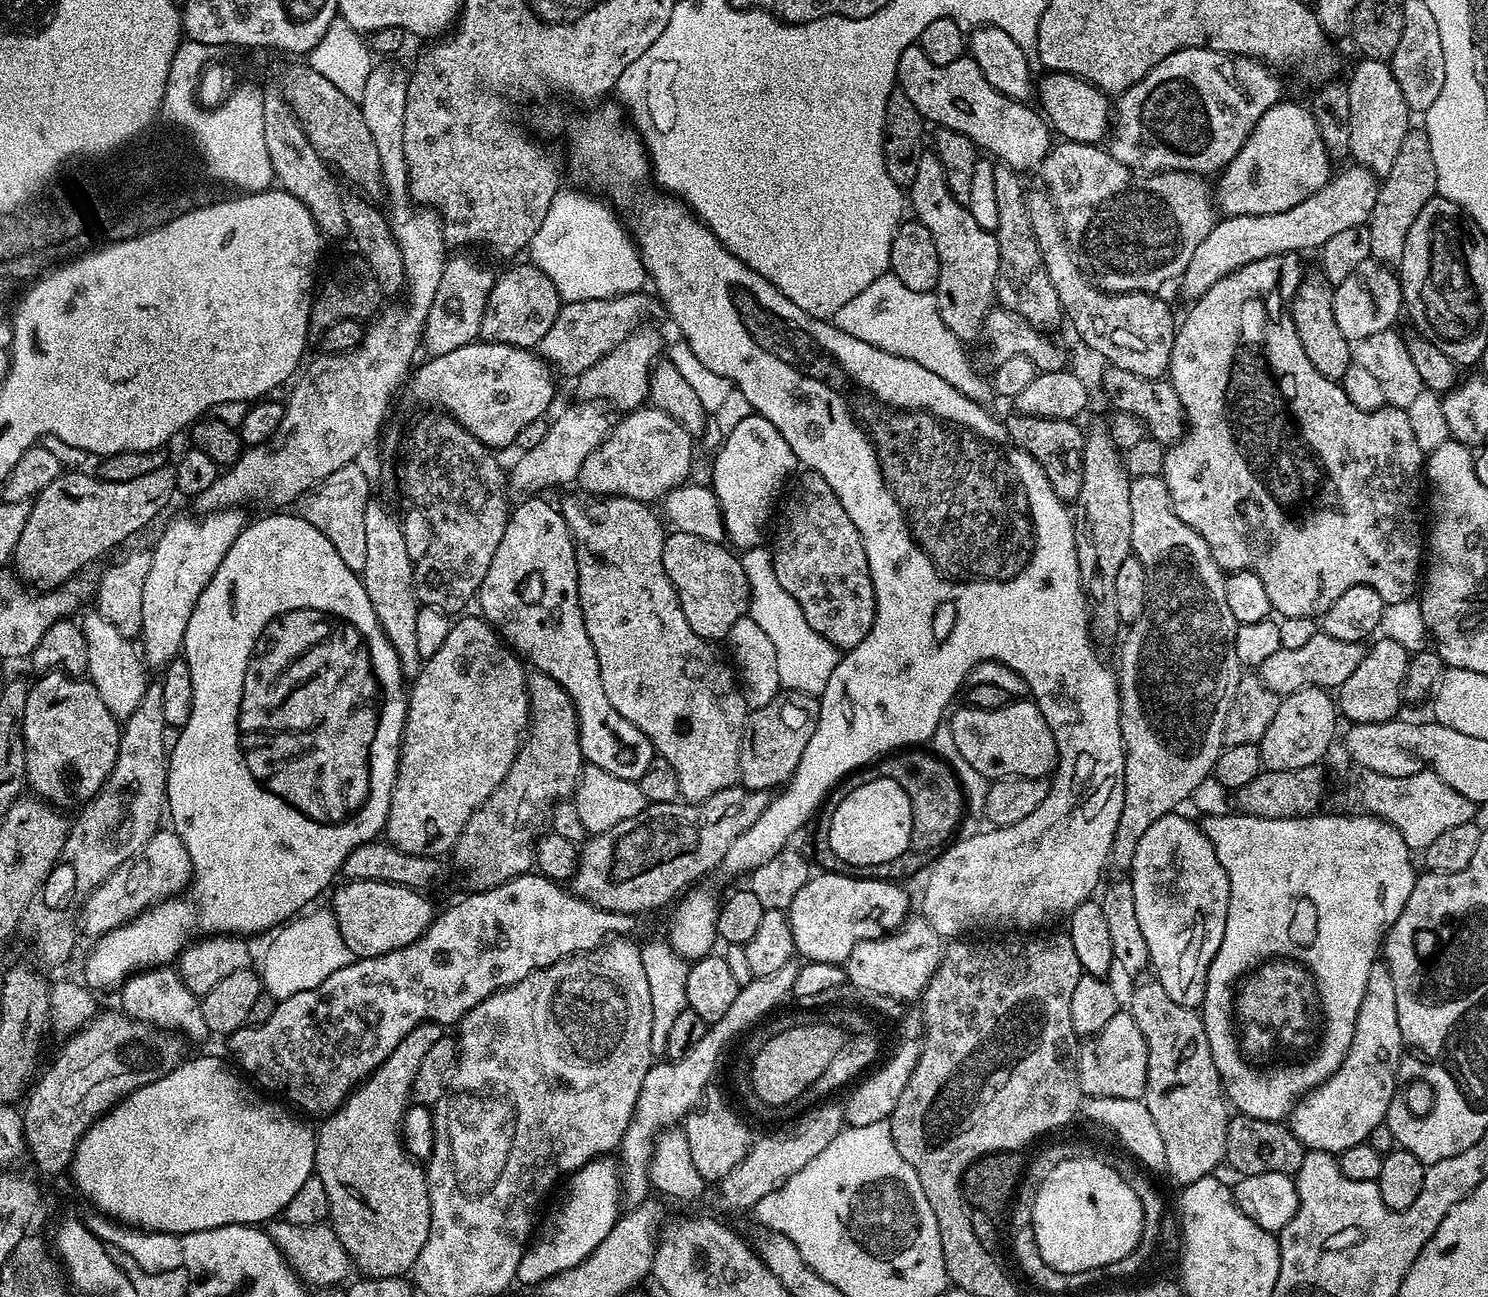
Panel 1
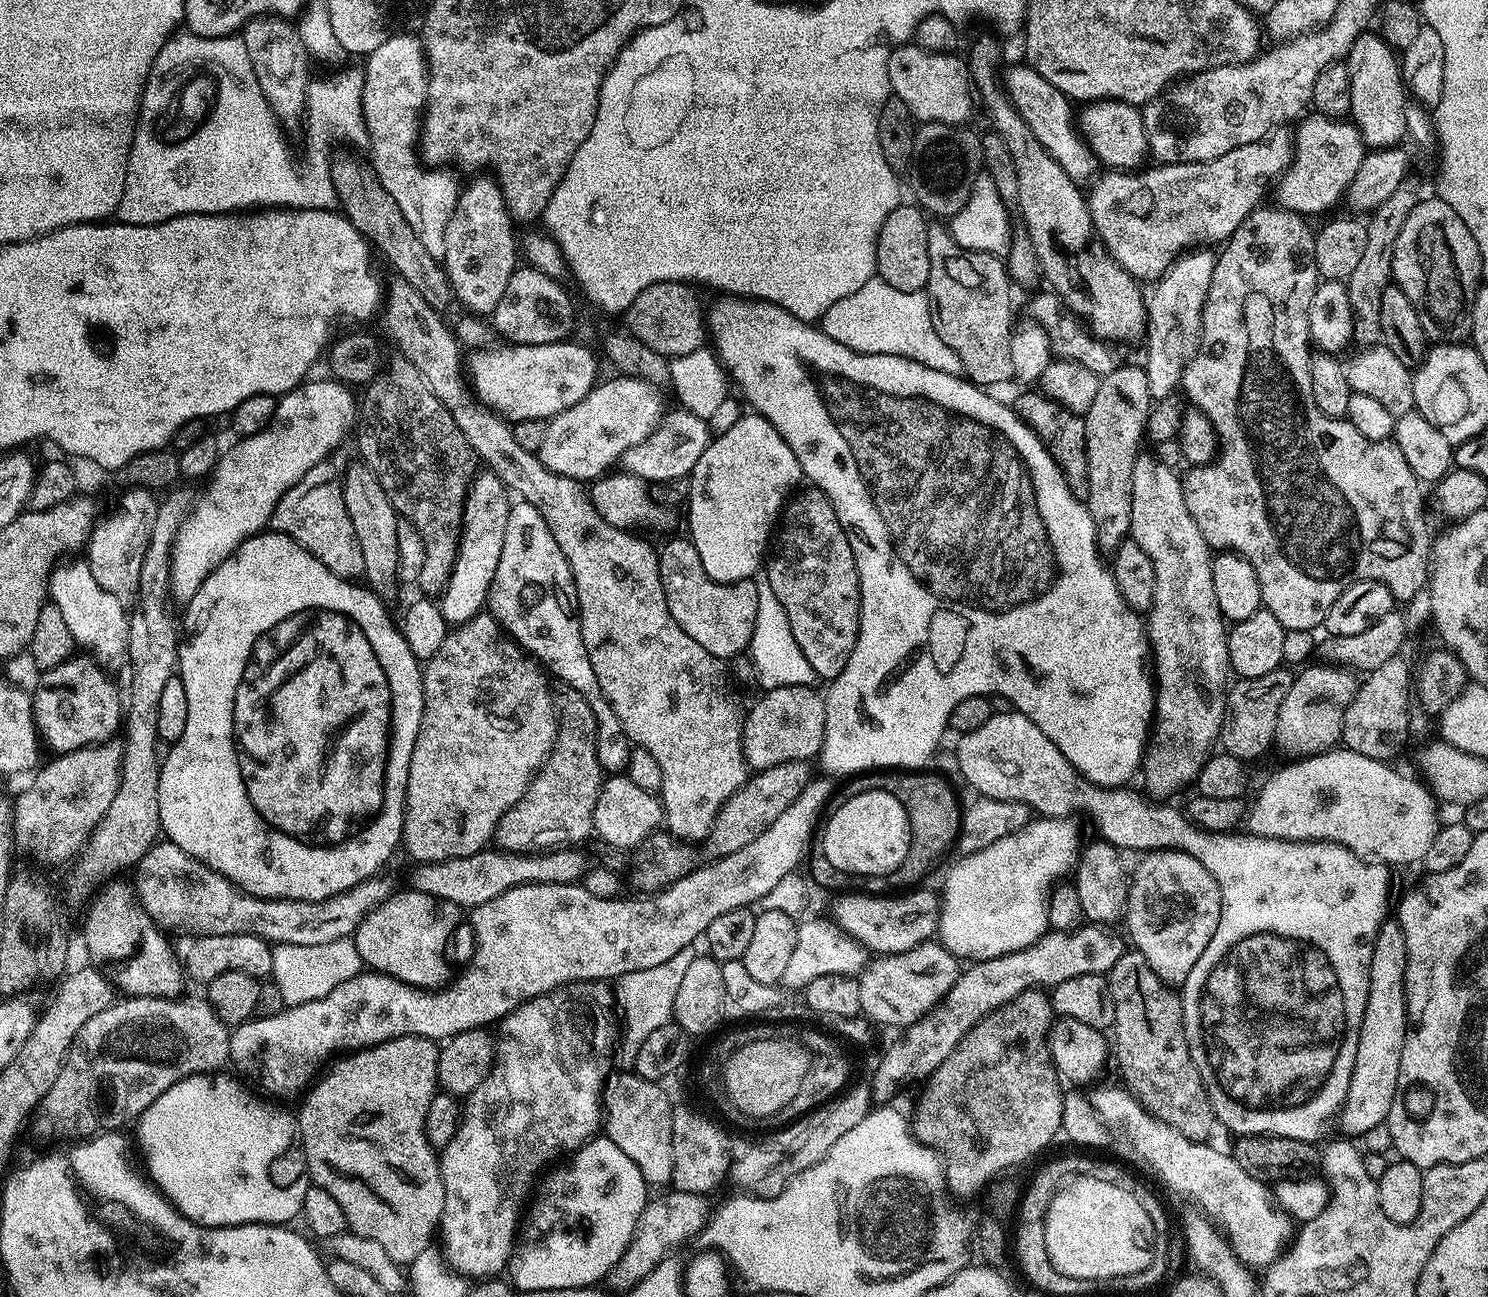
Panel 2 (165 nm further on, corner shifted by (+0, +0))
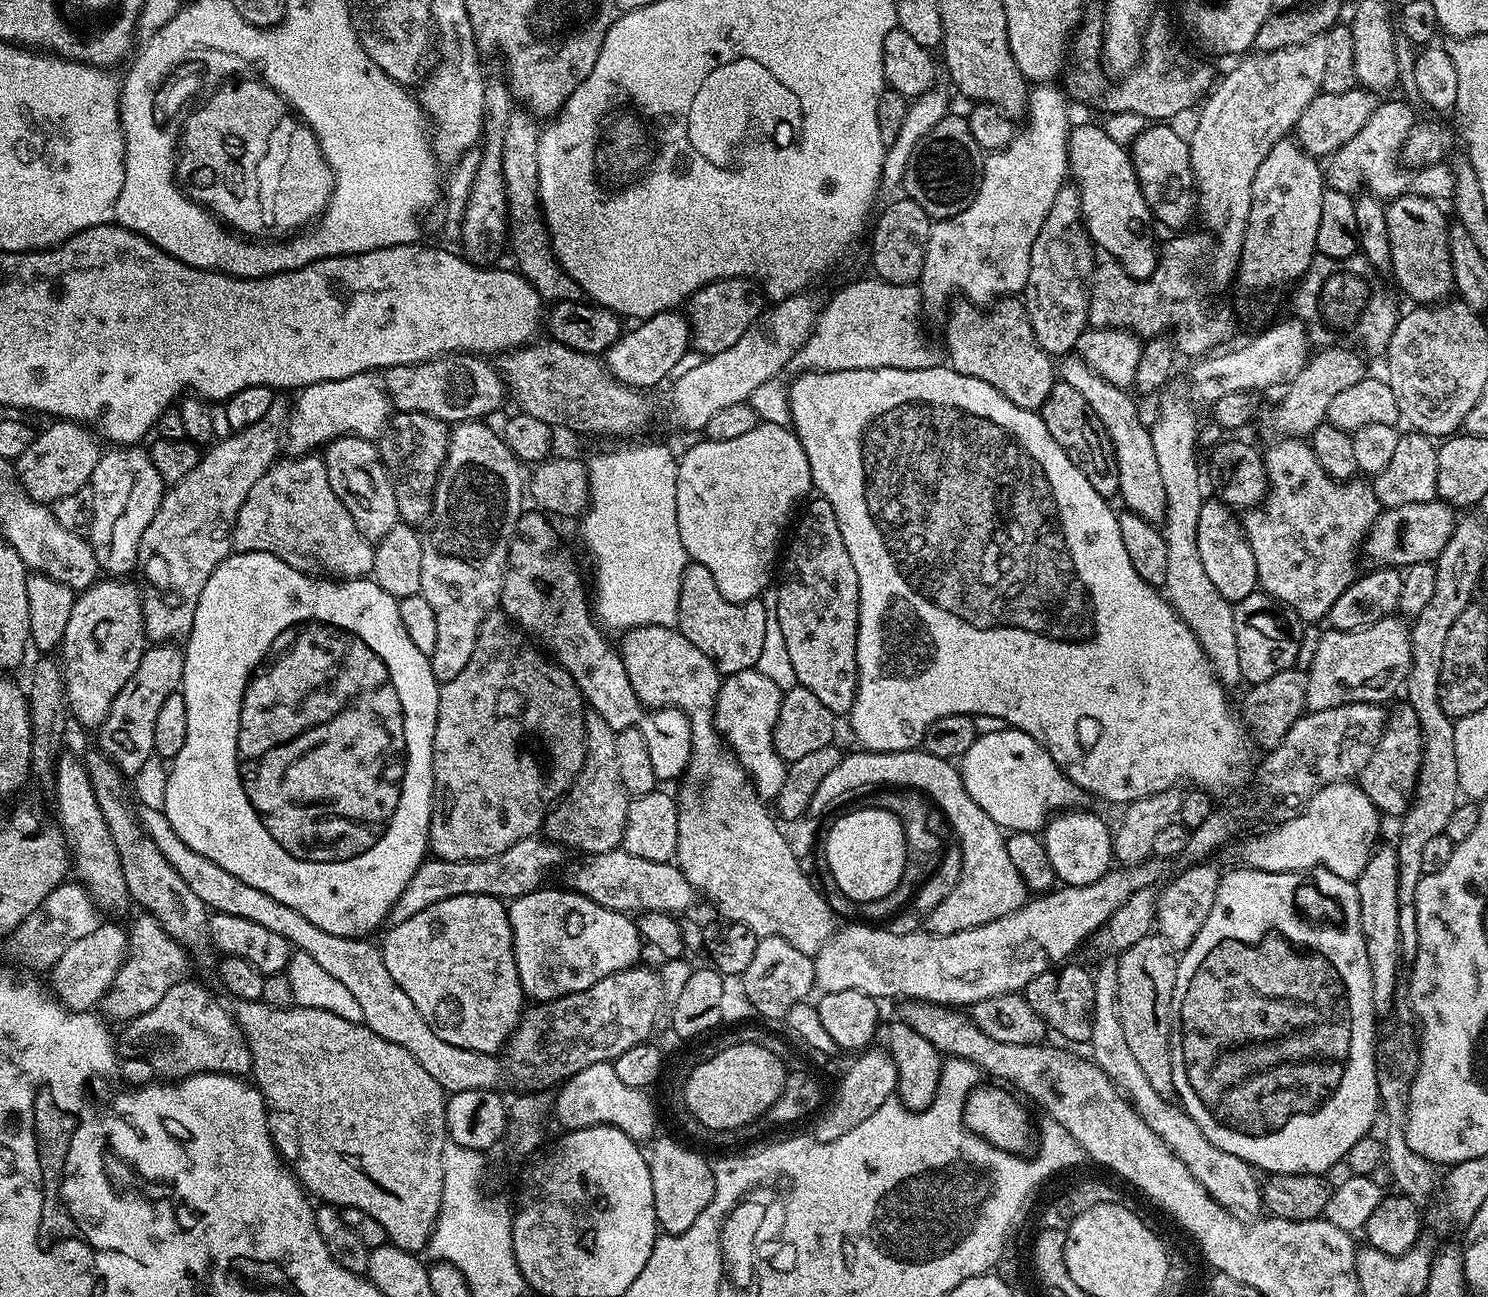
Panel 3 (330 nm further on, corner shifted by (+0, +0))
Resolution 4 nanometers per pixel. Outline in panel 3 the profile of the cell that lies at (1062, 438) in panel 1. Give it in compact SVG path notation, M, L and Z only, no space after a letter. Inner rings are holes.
M1057 382L1052 385L1046 402L1038 411L1046 430L1050 430L1050 438L1054 438L1054 442L1066 450L1066 458L1070 458L1070 462L1074 462L1074 466L1086 474L1090 486L1094 486L1100 496L1115 497L1119 493L1120 483L1114 446L1102 418L1094 414L1090 402L1086 402L1086 398L1082 398L1074 386Z

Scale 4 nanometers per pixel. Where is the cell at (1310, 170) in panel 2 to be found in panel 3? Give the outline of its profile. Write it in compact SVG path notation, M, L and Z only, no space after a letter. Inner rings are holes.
M1407 99L1388 100L1377 103L1370 122L1354 134L1338 151L1332 153L1330 163L1326 168L1326 180L1340 192L1356 194L1365 184L1371 195L1379 196L1384 202L1391 202L1399 196L1421 196L1437 202L1451 201L1454 194L1454 173L1447 163L1430 164L1425 168L1406 168L1397 166L1392 169L1392 159L1397 159L1398 153L1404 149L1406 138L1418 123L1418 117L1412 113Z

